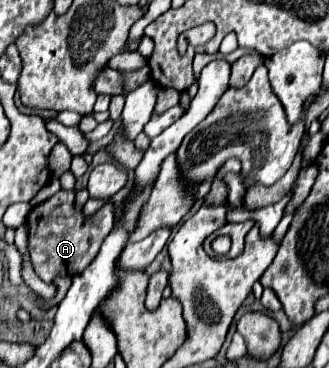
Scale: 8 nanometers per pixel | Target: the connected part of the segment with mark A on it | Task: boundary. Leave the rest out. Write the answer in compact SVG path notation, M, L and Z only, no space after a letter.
M57 191L51 199L31 209L27 217L27 249L35 267L35 273L45 283L53 283L55 277L83 273L101 249L103 239L113 225L113 205L103 205L91 219L85 219L81 209L73 207L73 191Z

